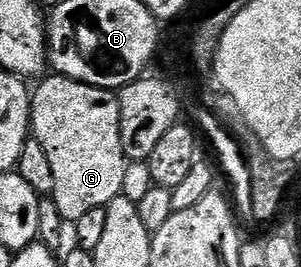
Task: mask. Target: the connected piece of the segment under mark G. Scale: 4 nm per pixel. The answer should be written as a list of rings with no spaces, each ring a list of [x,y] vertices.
[[[56,72],[42,77],[36,86],[29,103],[31,134],[39,140],[39,144],[43,144],[43,152],[47,152],[55,175],[55,188],[51,195],[53,202],[58,206],[58,212],[64,221],[75,224],[79,216],[91,212],[91,208],[106,207],[111,200],[121,197],[127,165],[121,139],[121,100],[112,90],[95,88]]]

